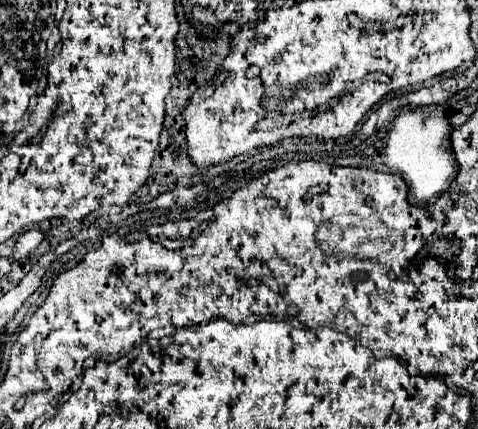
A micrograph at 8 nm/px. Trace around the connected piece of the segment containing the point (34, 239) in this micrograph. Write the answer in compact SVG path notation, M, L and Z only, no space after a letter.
M28 230L26 234L22 234L22 236L16 240L16 246L18 246L18 256L16 256L16 258L26 256L28 252L36 250L38 244L42 242L42 238L44 238L44 232L40 232L40 230Z

